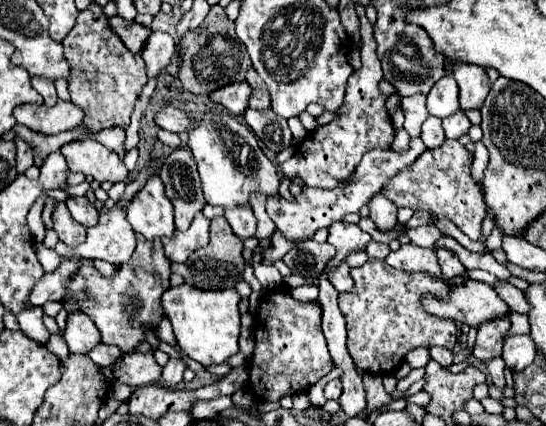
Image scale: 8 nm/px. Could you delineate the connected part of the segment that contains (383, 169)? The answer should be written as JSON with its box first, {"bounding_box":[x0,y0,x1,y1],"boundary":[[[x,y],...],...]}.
{"bounding_box":[267,137,425,243],"boundary":[[[417,137],[417,139],[411,139],[409,147],[403,151],[403,153],[397,153],[391,148],[387,149],[371,149],[369,153],[365,153],[365,157],[361,159],[361,165],[357,165],[357,169],[353,171],[353,177],[349,177],[347,181],[343,181],[341,185],[337,185],[335,189],[313,189],[313,187],[303,187],[301,195],[295,197],[293,201],[287,201],[283,199],[281,195],[277,197],[269,197],[267,199],[267,215],[271,217],[271,221],[275,223],[277,231],[293,241],[293,243],[299,243],[299,241],[305,241],[305,239],[311,239],[315,235],[317,229],[321,227],[329,227],[333,221],[339,221],[343,215],[347,213],[357,213],[363,205],[369,203],[369,199],[373,195],[377,195],[381,191],[381,187],[391,179],[395,177],[403,167],[411,165],[423,151],[425,151],[425,143]]]}

